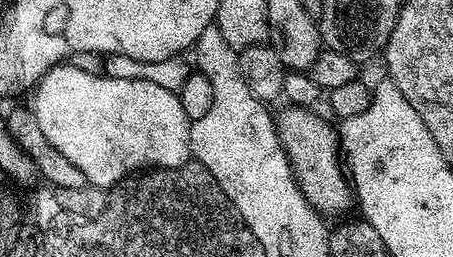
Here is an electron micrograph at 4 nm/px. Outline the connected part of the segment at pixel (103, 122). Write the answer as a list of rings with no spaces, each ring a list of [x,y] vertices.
[[[74,62],[60,63],[43,74],[34,88],[33,110],[41,133],[57,149],[59,159],[68,159],[92,187],[114,188],[115,184],[136,174],[144,166],[161,167],[175,160],[182,151],[184,133],[180,106],[184,100],[169,89],[159,88],[143,79],[108,79],[102,74],[87,72]]]

